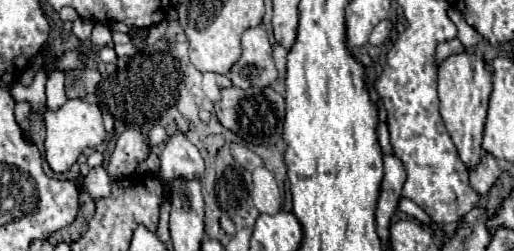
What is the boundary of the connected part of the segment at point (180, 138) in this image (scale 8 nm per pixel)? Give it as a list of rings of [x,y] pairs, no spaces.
[[[176,129],[160,153],[160,177],[164,181],[172,181],[176,177],[198,177],[204,171],[204,159],[198,149],[188,141],[186,133]]]

